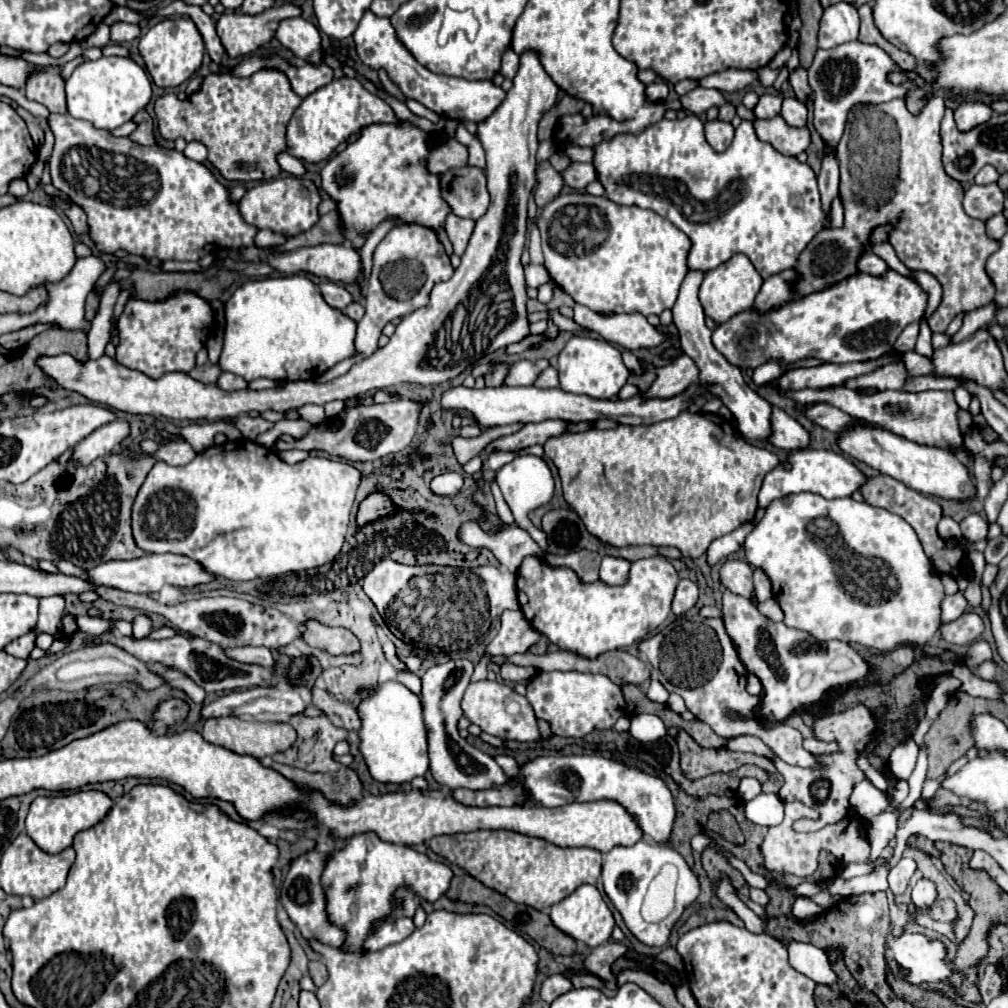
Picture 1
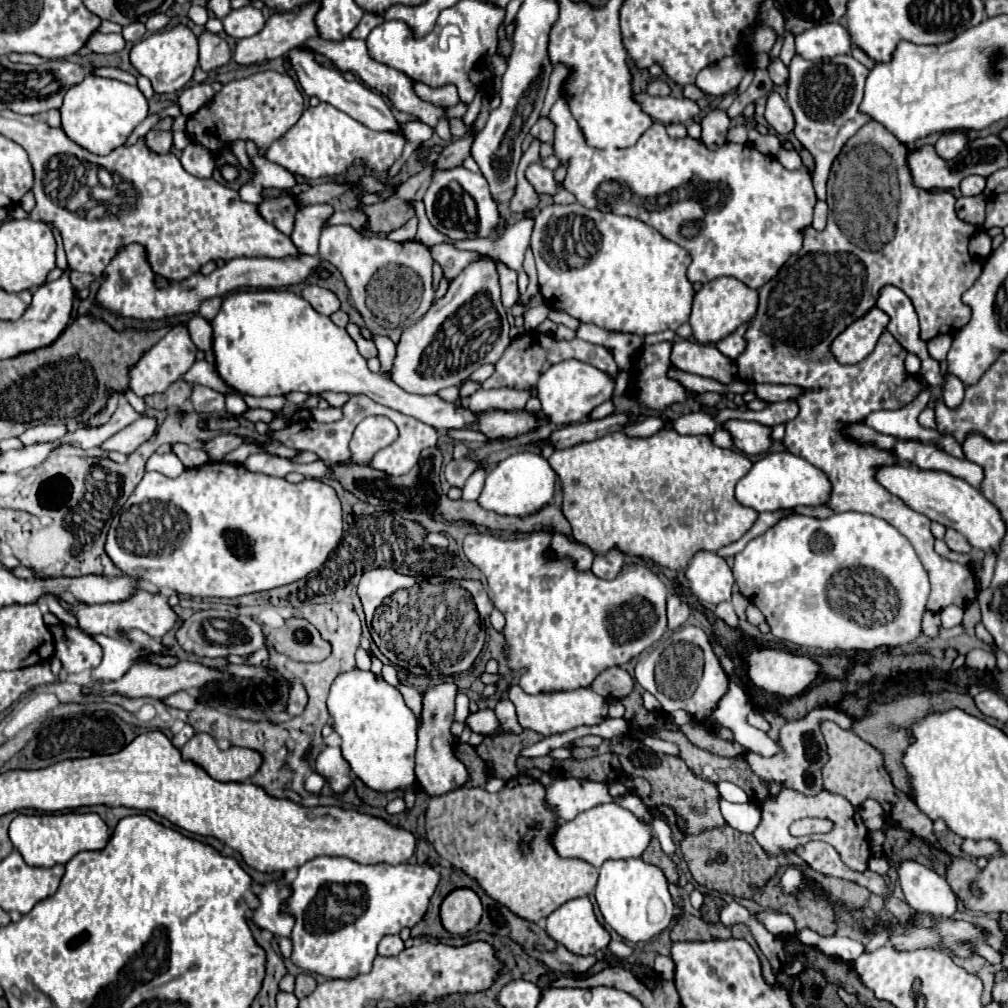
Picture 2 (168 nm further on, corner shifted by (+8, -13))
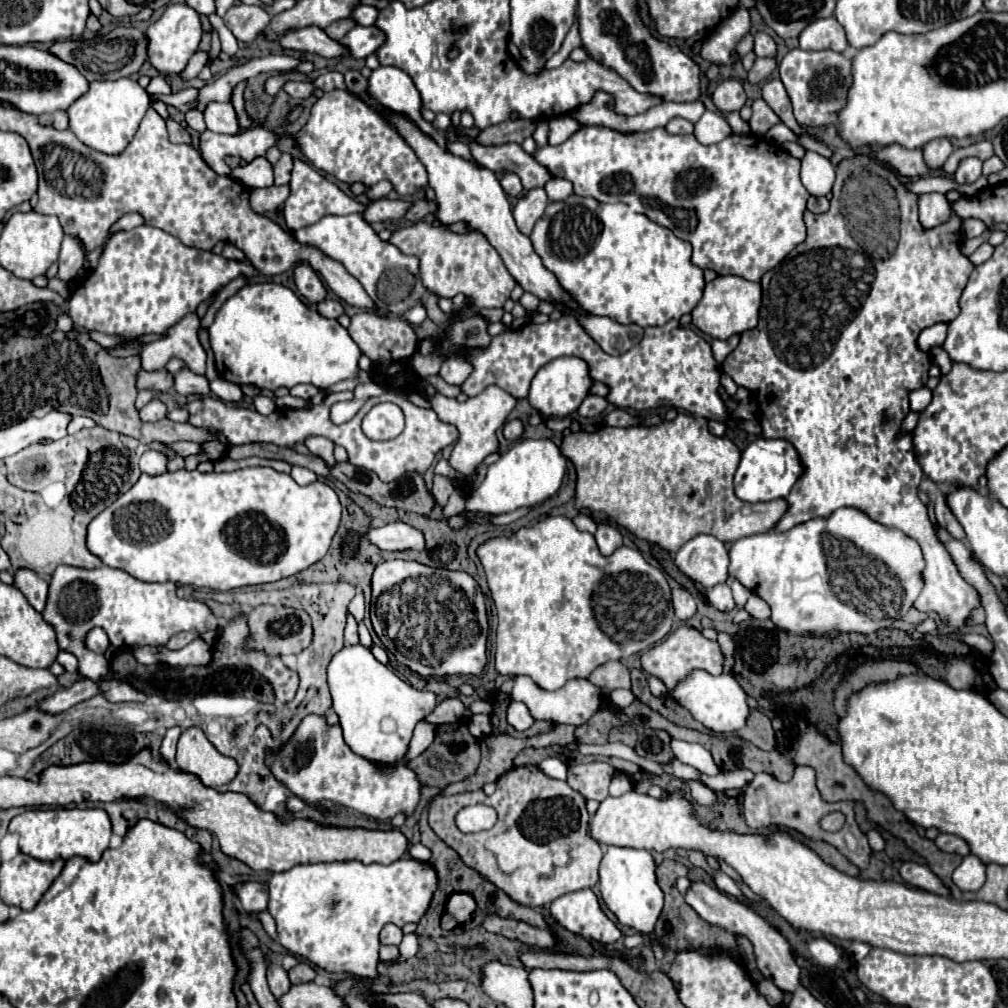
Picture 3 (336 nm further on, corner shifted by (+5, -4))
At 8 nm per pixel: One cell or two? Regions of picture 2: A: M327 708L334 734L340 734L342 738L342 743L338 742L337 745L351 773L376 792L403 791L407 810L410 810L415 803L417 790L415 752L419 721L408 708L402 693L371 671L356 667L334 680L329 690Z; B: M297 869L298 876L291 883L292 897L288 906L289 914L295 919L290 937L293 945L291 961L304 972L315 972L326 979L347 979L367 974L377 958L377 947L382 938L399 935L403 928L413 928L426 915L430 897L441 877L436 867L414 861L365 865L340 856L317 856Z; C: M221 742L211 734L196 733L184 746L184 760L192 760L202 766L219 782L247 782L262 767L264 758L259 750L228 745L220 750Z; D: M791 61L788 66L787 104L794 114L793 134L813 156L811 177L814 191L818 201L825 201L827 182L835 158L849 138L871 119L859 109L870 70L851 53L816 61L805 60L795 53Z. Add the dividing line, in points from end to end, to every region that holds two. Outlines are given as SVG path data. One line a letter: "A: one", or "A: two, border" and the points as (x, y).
A: one
B: one
C: one
D: one

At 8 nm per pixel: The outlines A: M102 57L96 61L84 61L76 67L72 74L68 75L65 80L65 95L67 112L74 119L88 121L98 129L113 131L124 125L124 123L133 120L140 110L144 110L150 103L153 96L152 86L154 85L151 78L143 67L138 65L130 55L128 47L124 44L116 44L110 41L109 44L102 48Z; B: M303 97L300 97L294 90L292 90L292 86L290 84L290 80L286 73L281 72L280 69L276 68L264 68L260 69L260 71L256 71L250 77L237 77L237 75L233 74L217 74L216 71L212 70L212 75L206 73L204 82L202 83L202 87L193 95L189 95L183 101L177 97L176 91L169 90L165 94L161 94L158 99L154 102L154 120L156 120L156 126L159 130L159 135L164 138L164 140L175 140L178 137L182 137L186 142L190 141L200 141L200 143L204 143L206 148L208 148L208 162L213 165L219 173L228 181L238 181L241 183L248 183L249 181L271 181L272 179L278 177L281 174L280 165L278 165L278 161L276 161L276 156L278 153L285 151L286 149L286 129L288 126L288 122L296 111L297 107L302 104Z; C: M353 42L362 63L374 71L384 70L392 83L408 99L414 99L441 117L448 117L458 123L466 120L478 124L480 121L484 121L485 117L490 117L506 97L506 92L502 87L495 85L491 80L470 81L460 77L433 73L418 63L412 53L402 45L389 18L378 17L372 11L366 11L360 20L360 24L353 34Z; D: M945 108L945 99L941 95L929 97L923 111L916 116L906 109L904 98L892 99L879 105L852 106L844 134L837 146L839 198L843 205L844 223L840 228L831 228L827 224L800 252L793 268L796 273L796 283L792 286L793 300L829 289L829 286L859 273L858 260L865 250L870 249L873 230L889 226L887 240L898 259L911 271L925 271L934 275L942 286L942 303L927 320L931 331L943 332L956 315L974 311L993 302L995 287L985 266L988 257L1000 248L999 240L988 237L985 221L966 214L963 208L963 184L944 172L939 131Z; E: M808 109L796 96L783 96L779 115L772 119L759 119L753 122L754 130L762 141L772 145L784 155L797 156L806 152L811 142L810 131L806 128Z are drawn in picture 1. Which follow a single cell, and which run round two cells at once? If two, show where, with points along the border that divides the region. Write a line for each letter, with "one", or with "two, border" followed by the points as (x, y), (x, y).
A: two, border (103, 56), (120, 55), (131, 57)
B: one
C: one
D: one
E: two, border (779, 115), (792, 126), (805, 126)

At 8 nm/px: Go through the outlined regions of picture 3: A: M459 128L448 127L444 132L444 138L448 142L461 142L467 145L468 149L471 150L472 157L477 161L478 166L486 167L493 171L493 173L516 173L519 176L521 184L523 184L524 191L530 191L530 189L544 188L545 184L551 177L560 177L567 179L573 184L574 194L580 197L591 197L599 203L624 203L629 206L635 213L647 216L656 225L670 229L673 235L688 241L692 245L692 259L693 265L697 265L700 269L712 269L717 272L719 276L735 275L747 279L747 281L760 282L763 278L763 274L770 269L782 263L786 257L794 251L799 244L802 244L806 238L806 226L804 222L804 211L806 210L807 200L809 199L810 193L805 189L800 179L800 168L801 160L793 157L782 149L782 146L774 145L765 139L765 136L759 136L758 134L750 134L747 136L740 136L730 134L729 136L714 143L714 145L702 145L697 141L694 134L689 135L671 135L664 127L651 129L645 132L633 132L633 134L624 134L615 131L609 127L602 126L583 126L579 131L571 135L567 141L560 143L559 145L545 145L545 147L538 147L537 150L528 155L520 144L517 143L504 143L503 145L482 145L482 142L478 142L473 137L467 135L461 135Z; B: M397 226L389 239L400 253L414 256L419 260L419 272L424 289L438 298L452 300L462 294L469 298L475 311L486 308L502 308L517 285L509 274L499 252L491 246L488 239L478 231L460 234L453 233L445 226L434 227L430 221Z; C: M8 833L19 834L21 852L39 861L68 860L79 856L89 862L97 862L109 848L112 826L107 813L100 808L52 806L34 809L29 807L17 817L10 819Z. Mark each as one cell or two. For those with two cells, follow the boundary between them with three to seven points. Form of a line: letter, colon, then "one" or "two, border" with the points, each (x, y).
A: two, border (532, 155), (542, 166), (551, 176)
B: one
C: one

